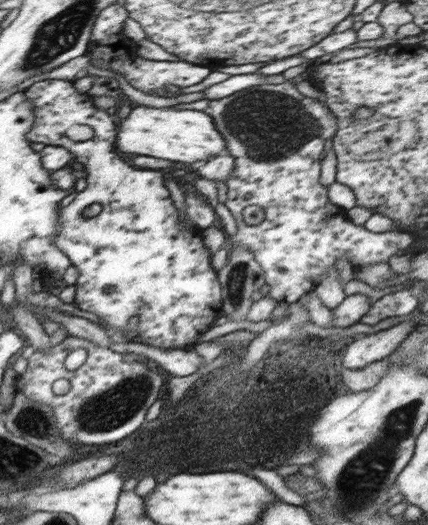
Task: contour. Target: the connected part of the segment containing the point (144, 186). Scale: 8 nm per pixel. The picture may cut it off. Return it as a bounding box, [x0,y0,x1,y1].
[24,79,222,349]

